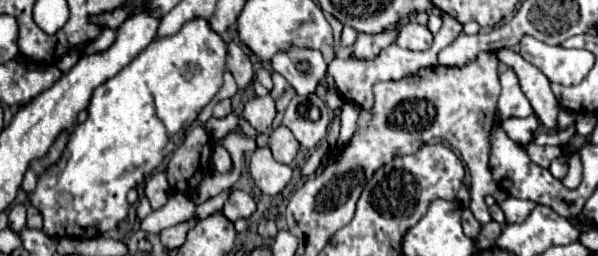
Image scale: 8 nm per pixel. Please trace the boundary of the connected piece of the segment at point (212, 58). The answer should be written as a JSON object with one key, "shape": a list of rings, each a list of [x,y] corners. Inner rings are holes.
{"shape":[[[192,20],[184,24],[178,34],[152,40],[152,44],[148,44],[126,68],[92,92],[88,118],[72,130],[60,161],[45,170],[38,178],[34,192],[28,196],[32,206],[42,212],[42,232],[46,236],[94,238],[96,234],[116,228],[116,224],[126,218],[128,190],[136,188],[182,144],[184,132],[196,120],[198,112],[218,94],[226,70],[226,48],[224,36],[212,32],[206,20]]]}

